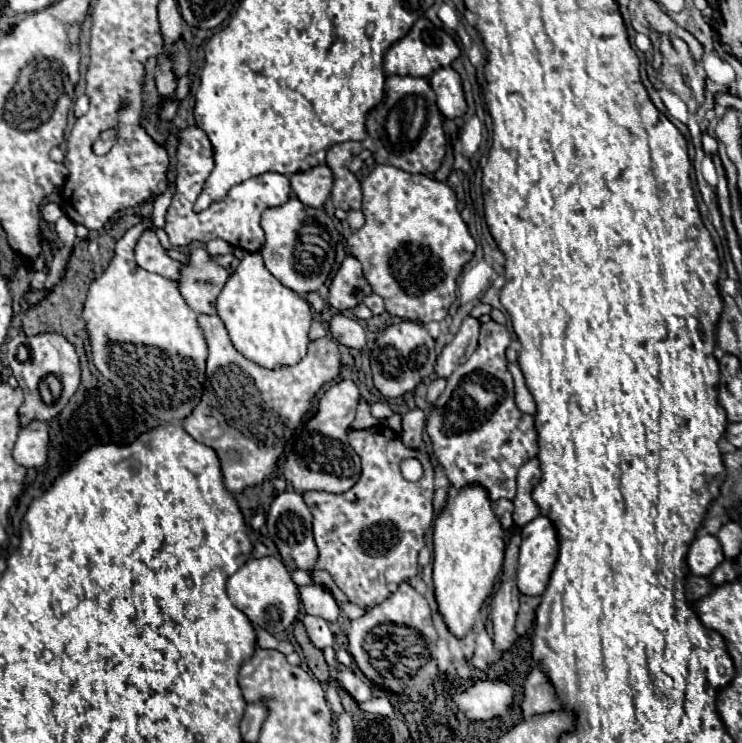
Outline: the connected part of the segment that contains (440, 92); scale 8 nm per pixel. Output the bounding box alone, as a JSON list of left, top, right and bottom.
[429,67,467,119]

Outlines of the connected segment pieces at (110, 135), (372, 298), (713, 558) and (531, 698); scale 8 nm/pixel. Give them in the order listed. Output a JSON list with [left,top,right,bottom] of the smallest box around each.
[[93,129,117,155],[363,295,385,315],[687,535,725,577],[521,667,559,719]]

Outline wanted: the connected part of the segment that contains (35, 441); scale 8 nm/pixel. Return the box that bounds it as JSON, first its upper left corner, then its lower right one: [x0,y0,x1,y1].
[13,421,49,467]

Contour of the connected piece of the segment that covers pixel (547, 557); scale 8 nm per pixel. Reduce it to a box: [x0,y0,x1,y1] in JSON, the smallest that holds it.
[517,515,557,597]

